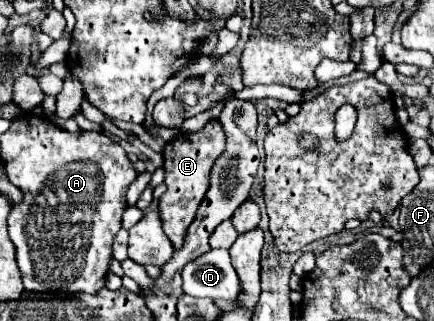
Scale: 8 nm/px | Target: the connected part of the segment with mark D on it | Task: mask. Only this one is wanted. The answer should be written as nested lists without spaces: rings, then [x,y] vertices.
[[[208,250],[186,264],[182,278],[184,294],[194,298],[236,300],[240,294],[240,278],[236,278],[228,250]]]

